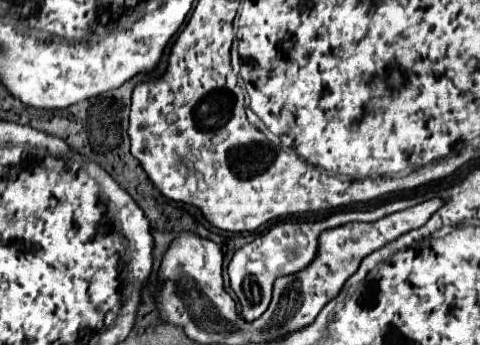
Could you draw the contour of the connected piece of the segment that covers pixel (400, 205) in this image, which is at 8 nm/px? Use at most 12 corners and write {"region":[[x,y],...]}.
{"region":[[425,197],[317,223],[279,223],[235,251],[231,289],[243,319],[267,311],[275,279],[315,261],[329,227],[377,221]]}

